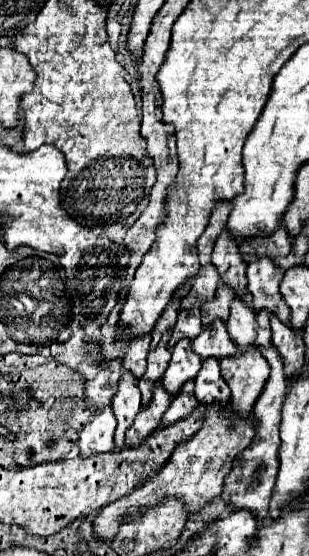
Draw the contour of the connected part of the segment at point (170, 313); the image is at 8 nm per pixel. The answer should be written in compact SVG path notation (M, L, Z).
M175 294L173 296L173 300L167 304L167 310L161 314L161 318L157 320L157 324L155 324L155 328L153 328L153 332L151 332L151 336L153 336L153 342L151 342L151 348L155 348L157 346L157 342L161 340L161 334L169 328L169 326L175 326L175 322L177 322L177 310L179 310L179 296Z

